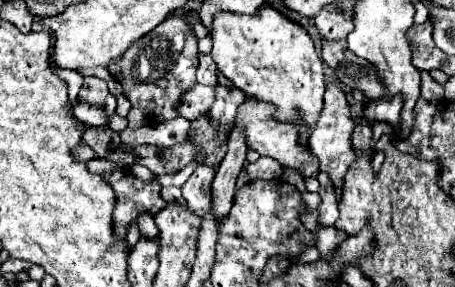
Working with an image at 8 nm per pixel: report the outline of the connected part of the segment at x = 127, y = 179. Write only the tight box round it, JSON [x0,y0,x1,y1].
[104,168,166,234]

